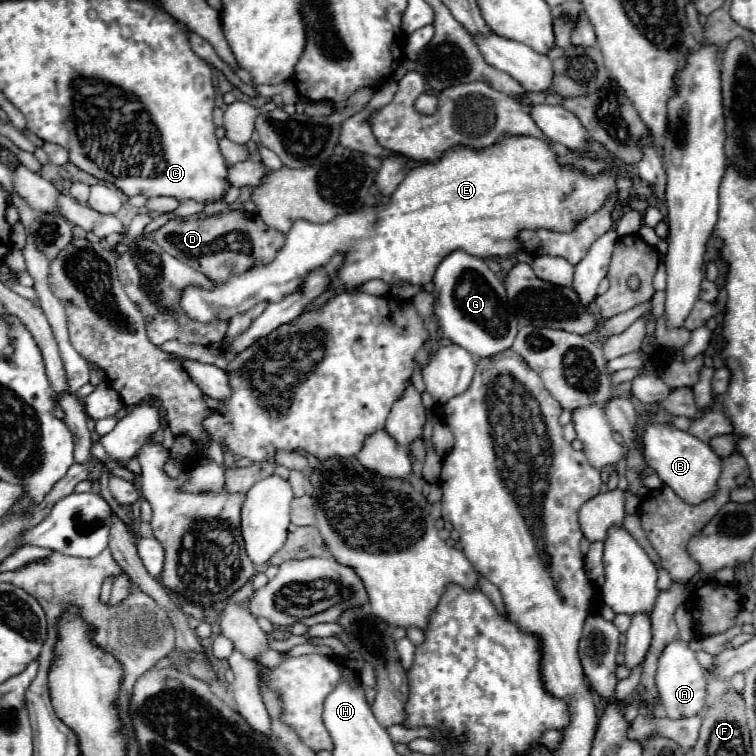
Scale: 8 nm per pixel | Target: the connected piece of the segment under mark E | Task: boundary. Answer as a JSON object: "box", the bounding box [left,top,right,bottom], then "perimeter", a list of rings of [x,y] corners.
{"box":[179,135,619,323],"perimeter":[[[505,135],[495,145],[485,149],[455,145],[447,149],[435,163],[421,163],[413,167],[401,185],[393,191],[387,205],[363,205],[357,211],[337,215],[329,223],[297,219],[287,231],[285,243],[271,263],[255,263],[245,273],[231,275],[227,281],[215,283],[213,289],[187,285],[181,293],[179,307],[191,321],[197,323],[213,323],[215,319],[229,323],[235,315],[247,313],[261,301],[277,303],[283,297],[297,293],[303,285],[303,279],[311,271],[327,265],[335,255],[343,255],[343,265],[337,269],[337,275],[331,277],[329,289],[351,291],[371,279],[381,279],[387,285],[427,285],[431,283],[435,265],[439,265],[439,261],[443,261],[443,257],[455,249],[483,259],[521,253],[525,251],[523,243],[519,241],[519,233],[523,229],[571,231],[579,221],[601,209],[609,195],[619,193],[615,185],[615,157],[603,145],[589,141],[589,145],[579,151],[579,155],[585,159],[601,159],[605,161],[607,169],[597,175],[585,175],[575,171],[571,165],[561,165],[557,163],[557,155],[547,141],[529,135]]]}

